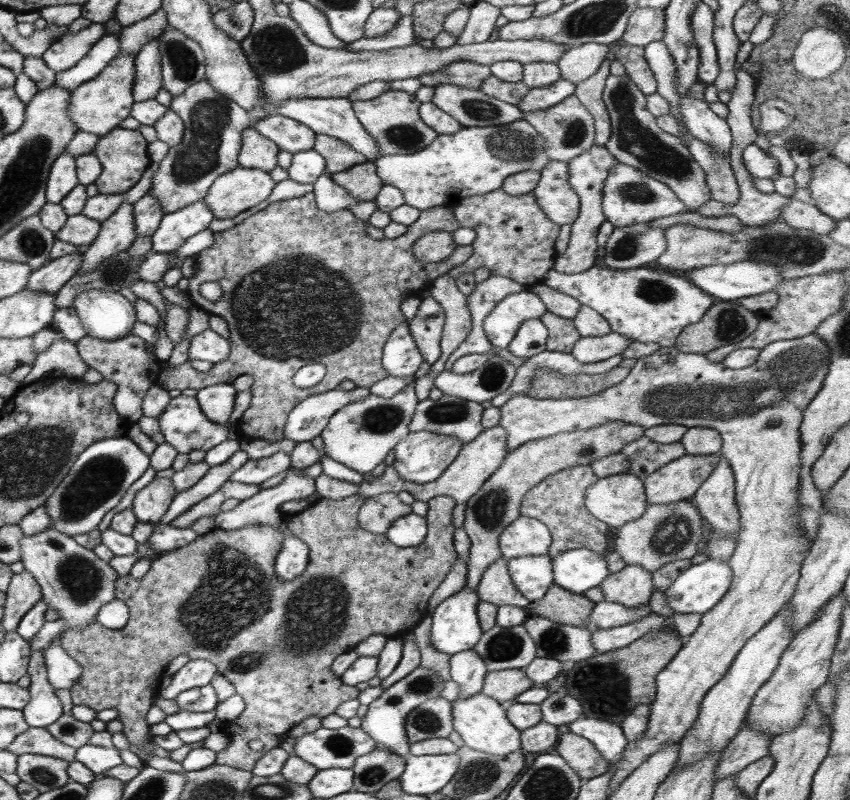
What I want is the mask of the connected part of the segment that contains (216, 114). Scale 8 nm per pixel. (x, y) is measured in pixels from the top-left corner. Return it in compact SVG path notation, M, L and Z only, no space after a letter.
M205 79L188 85L184 92L173 96L169 108L183 120L182 143L169 147L167 157L159 162L160 167L154 173L148 192L166 214L203 200L215 178L239 166L242 131L253 123L247 110L213 90Z

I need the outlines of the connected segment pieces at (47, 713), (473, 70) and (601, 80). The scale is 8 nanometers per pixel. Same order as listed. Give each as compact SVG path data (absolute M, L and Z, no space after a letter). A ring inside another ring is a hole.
M31 648L27 668L27 675L31 680L27 689L31 697L22 712L26 723L35 728L46 728L63 715L63 704L47 679L45 661L45 652Z
M470 61L448 64L442 70L420 74L415 80L424 85L437 87L439 84L455 84L464 88L478 90L482 81L492 75L490 66Z
M604 59L600 68L592 76L576 84L573 94L594 117L595 144L598 146L605 146L611 135L610 117L603 99L610 63L610 60Z

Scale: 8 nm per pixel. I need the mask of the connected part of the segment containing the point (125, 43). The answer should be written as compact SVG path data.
M159 8L154 14L148 18L124 26L119 35L120 53L128 54L128 56L136 56L142 46L152 42L151 40L158 39L167 26L167 16L163 8Z

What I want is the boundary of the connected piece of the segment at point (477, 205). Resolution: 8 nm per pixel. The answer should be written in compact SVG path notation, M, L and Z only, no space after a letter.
M500 188L483 195L474 195L462 199L453 208L453 215L461 227L475 230L476 238L472 242L473 252L468 260L447 273L452 279L486 267L494 276L506 277L529 287L541 283L548 270L553 268L558 256L555 242L561 224L552 222L546 216L531 192L510 196Z

